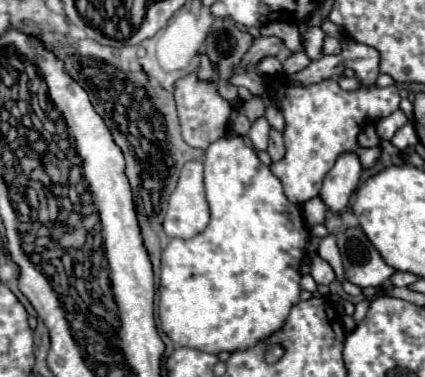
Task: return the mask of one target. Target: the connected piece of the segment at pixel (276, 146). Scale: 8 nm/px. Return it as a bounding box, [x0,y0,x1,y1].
[267,131,285,161]

